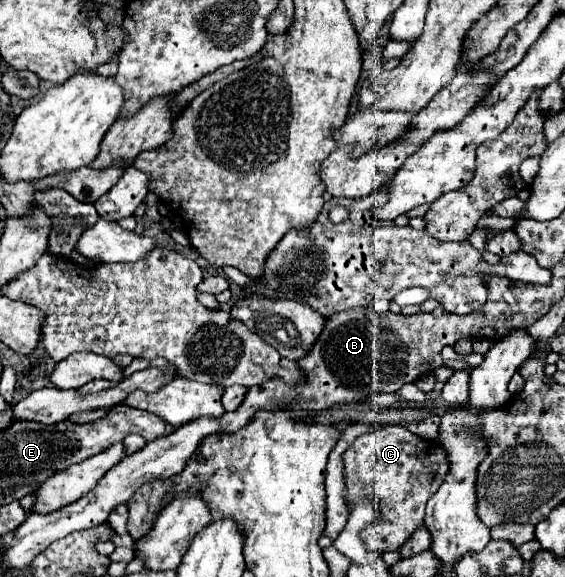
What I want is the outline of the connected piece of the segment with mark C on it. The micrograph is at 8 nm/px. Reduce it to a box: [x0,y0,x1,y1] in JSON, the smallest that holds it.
[342,427,448,551]

